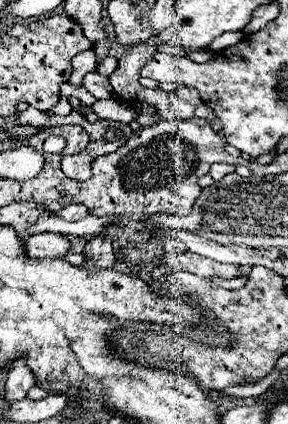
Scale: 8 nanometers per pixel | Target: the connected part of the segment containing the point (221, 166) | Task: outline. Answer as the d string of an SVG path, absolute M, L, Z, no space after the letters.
M216 163L216 165L212 165L212 169L210 169L210 173L208 175L204 175L204 177L200 177L200 187L208 187L208 185L212 185L212 183L216 183L216 181L220 181L224 175L228 175L230 171L236 171L236 165L228 165L228 163Z

